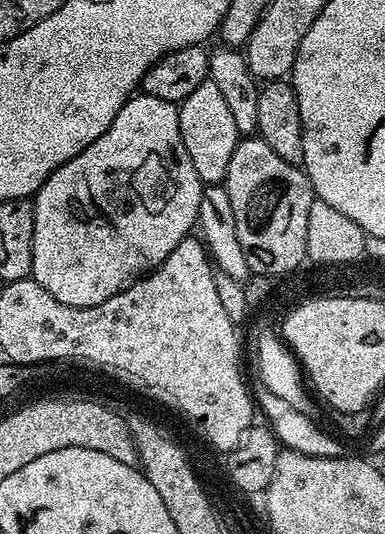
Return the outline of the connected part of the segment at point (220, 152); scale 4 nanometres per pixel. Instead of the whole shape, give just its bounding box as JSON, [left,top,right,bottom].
[180,79,242,185]

